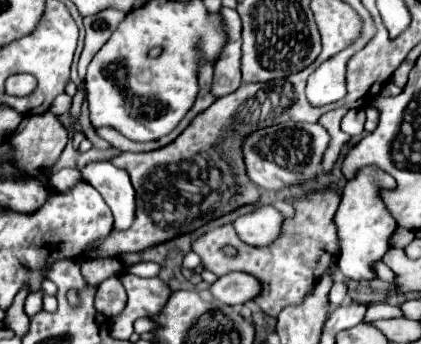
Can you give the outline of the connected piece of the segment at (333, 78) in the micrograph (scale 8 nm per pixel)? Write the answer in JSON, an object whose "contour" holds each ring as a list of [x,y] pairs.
{"contour":[[[352,46],[348,50],[342,50],[328,62],[324,62],[309,76],[306,98],[312,106],[332,104],[346,96],[346,62],[350,58],[352,58]]]}

